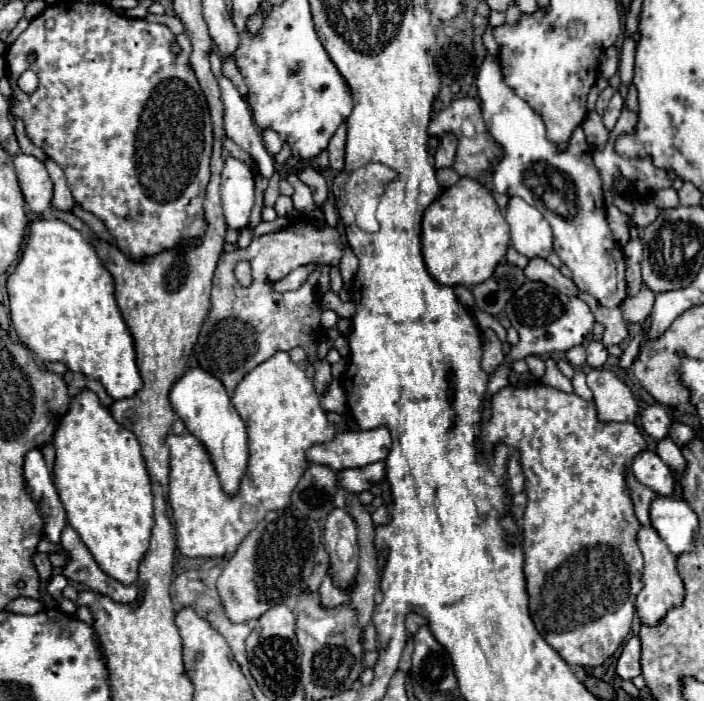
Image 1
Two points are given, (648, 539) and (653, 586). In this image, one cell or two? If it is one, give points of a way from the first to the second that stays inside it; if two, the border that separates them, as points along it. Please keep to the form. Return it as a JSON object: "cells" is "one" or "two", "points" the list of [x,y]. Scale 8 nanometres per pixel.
{"cells":"one","points":[[654,561]]}

